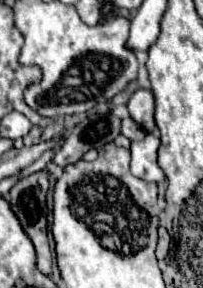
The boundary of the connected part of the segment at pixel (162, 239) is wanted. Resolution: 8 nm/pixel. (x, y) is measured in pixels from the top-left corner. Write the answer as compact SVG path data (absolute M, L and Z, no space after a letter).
M159 226L158 228L158 244L156 248L157 259L165 259L169 254L170 249L170 235L166 227Z

